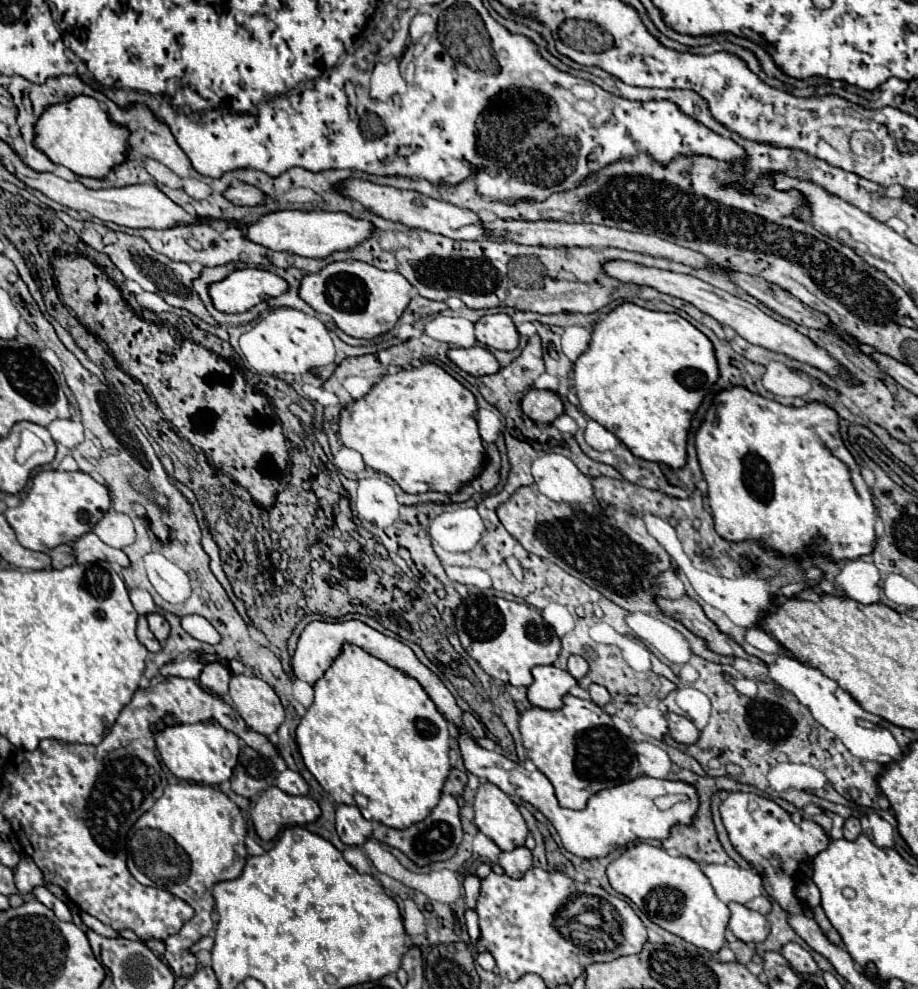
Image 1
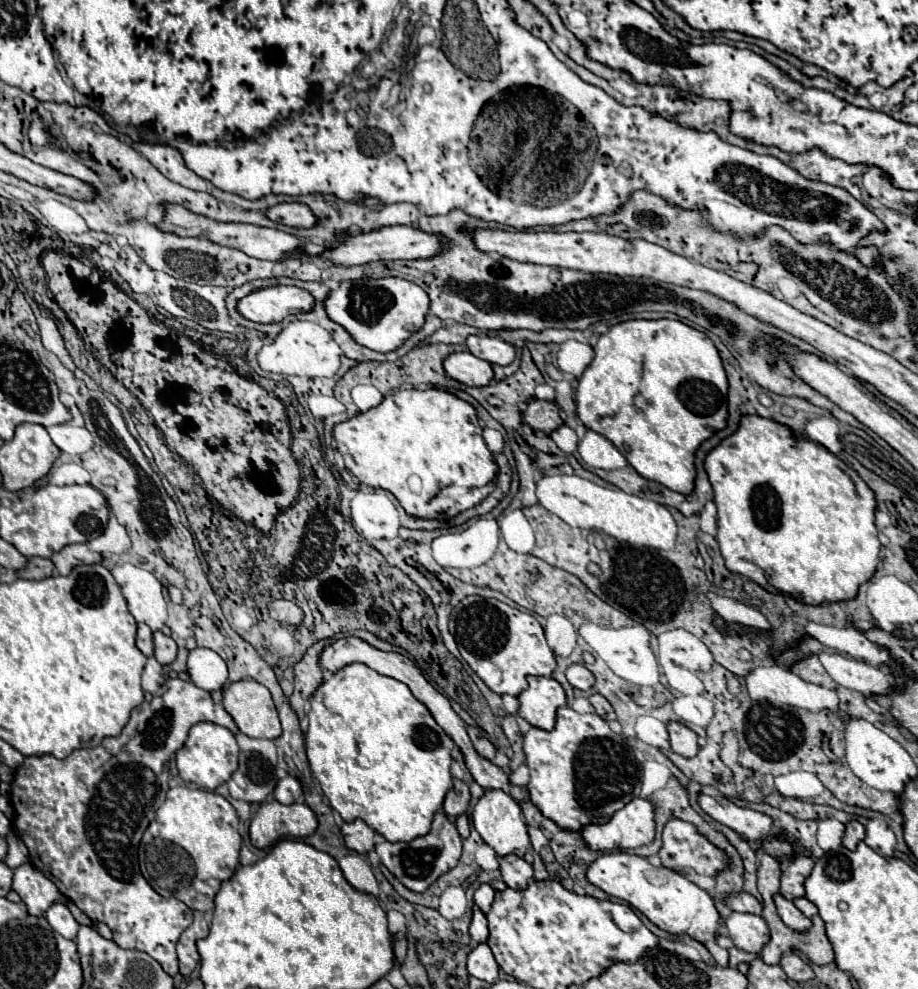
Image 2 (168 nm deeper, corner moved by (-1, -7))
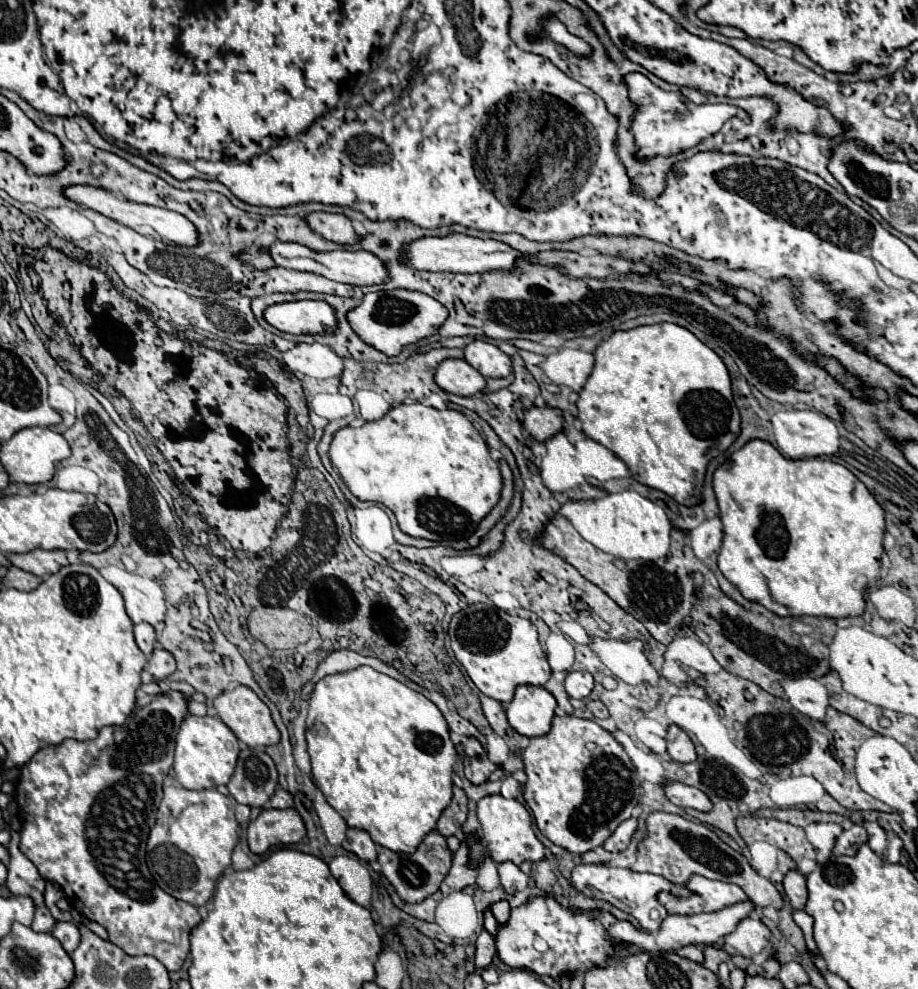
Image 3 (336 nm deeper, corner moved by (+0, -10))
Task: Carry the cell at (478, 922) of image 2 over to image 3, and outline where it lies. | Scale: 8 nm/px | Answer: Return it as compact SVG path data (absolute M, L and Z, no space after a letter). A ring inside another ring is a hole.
M485 929L479 933L475 947L477 947L477 955L475 955L477 967L487 967L487 965L491 965L493 955L495 955L495 939L493 939Z

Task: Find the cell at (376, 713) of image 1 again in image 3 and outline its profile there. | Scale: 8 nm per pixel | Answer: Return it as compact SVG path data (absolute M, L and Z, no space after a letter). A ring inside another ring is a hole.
M357 667L353 671L327 675L315 685L305 725L313 777L327 803L349 827L367 831L373 843L395 853L413 853L423 837L435 829L443 809L451 803L451 775L457 751L437 705L389 675L371 667Z

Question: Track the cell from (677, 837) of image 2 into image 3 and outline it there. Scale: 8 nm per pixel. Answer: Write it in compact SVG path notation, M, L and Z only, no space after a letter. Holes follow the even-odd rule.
M653 811L649 813L647 821L647 835L645 839L637 845L637 859L631 865L633 871L637 873L655 873L671 883L685 883L693 873L703 875L707 879L717 879L717 881L727 881L739 885L747 897L757 903L757 905L773 905L775 909L781 909L783 901L781 895L777 893L775 885L767 879L761 877L749 863L747 859L731 849L727 843L723 843L715 831L705 827L699 821L689 821L681 815L665 813L665 811Z

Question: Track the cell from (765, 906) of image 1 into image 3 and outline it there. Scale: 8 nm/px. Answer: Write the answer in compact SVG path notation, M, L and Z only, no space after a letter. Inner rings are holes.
M691 875L691 879L683 887L689 891L687 897L677 897L673 893L657 895L657 901L667 909L669 915L695 915L703 911L719 911L723 907L747 899L741 887L733 883L705 879L701 875Z

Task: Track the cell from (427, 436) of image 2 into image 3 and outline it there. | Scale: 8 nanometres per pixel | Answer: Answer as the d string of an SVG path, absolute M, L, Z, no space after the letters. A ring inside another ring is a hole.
M421 403L395 405L385 417L359 429L339 429L331 441L329 459L359 501L385 505L395 513L403 533L437 543L471 537L483 517L497 505L503 487L499 465L491 459L489 447L473 423L459 411L439 411Z

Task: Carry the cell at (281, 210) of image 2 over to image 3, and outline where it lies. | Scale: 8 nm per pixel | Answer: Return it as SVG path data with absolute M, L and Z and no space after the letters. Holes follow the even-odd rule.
M311 213L305 217L313 231L323 235L329 241L339 245L353 245L359 243L363 237L355 233L353 223L345 215L331 215L331 213Z

